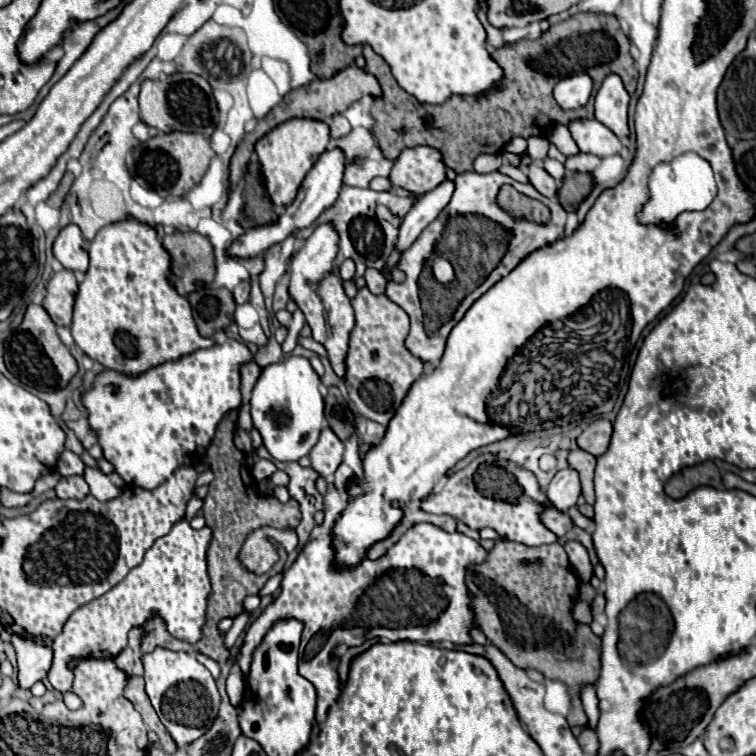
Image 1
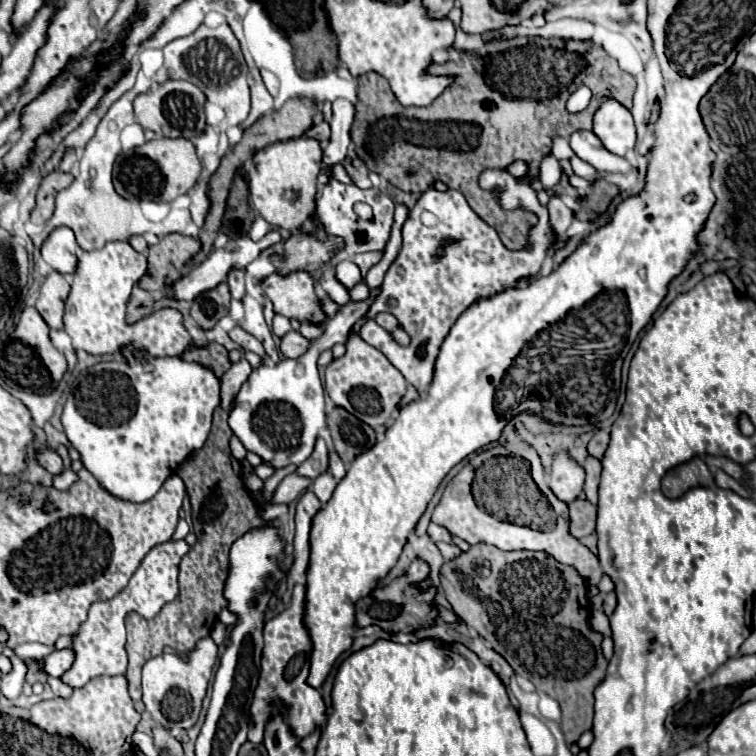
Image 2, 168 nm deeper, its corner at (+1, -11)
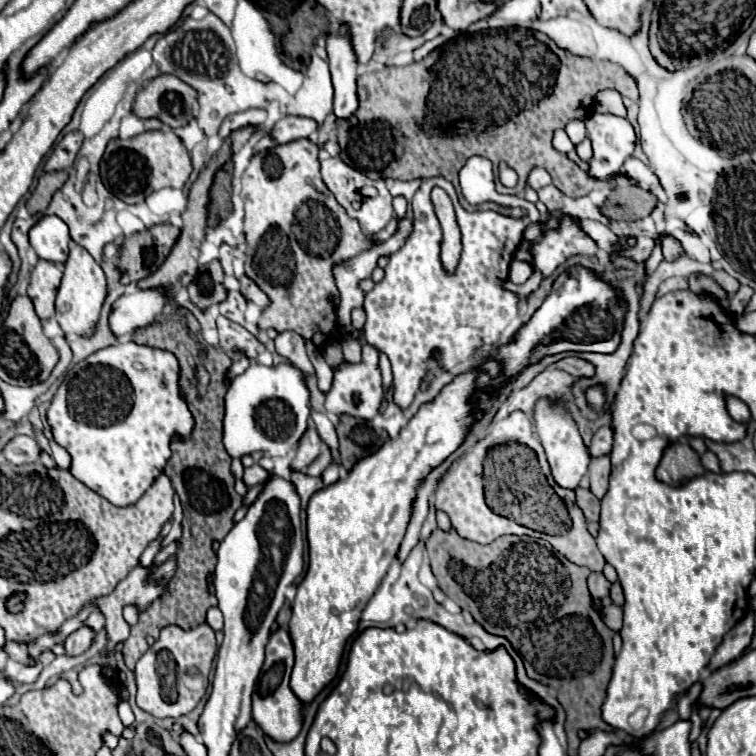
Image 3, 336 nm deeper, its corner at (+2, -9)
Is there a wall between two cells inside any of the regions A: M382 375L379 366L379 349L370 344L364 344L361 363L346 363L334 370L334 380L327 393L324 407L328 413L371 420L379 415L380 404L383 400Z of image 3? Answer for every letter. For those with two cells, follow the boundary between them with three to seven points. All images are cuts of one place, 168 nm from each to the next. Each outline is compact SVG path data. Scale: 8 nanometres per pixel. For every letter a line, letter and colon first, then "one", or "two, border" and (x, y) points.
A: one

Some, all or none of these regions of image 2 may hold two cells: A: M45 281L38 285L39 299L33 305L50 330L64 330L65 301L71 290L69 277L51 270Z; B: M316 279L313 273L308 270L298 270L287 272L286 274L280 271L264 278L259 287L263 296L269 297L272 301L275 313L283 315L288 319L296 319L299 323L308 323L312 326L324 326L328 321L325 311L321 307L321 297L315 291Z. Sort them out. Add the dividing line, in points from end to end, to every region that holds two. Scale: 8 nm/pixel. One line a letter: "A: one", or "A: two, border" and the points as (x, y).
A: one
B: one

